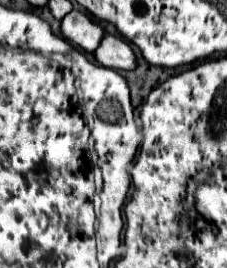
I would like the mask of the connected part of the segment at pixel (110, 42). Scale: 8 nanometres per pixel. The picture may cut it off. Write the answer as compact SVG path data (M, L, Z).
M106 35L100 43L100 47L94 51L94 55L100 65L110 67L110 69L132 71L138 67L132 47L124 39L114 37L114 35Z

